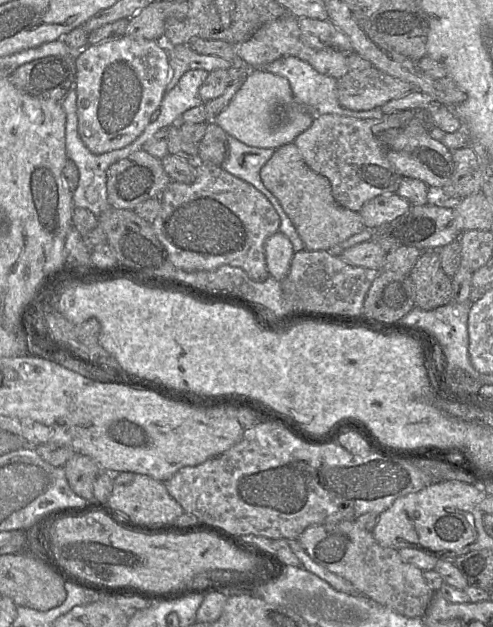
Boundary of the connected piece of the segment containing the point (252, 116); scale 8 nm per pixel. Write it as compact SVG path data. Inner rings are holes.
M254 70L247 77L232 102L223 109L214 121L226 132L242 143L256 148L278 149L294 143L298 135L313 123L309 113L299 114L295 120L285 125L275 124L277 108L293 100L293 92L287 78L266 70Z

